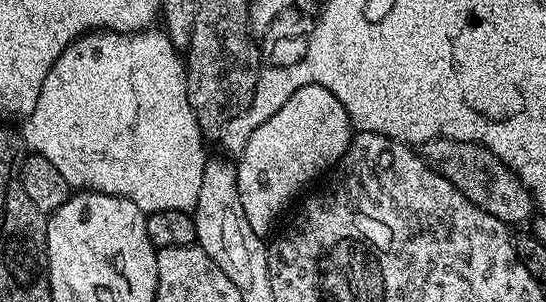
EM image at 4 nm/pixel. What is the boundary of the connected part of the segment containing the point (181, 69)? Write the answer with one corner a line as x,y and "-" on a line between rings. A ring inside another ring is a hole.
151,27
137,33
91,31
75,39
62,52
60,59
52,63
52,71
48,71
48,79
44,79
40,87
40,99
36,99
36,107
32,107
32,115
28,115
26,120
21,122
20,136
30,153
38,153
44,159
48,159
48,163
52,163
52,167
56,167
56,171
64,175
71,190
107,193
113,197
123,197
136,203
136,207
140,207
140,211
147,215
156,211
184,211
193,214
196,199
200,199
200,183
204,179
204,167
208,160
207,142
202,136
198,121
188,103
186,62
183,54
175,49
174,44
161,28

